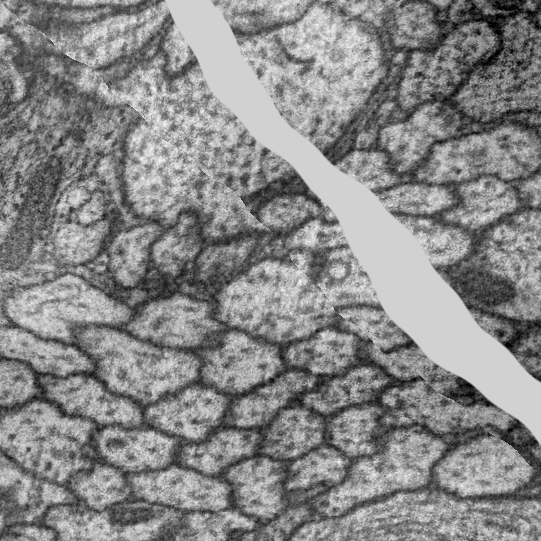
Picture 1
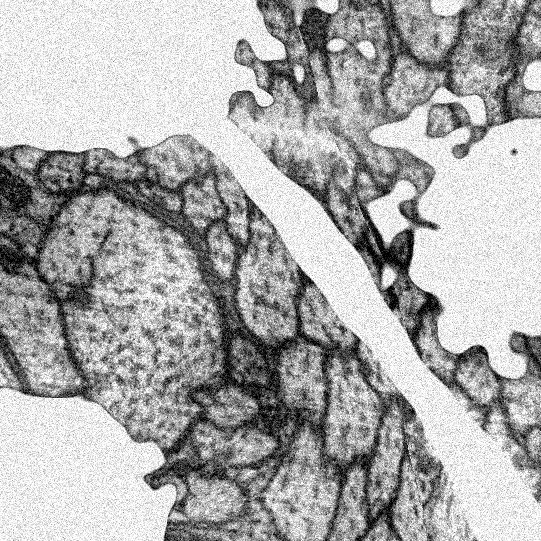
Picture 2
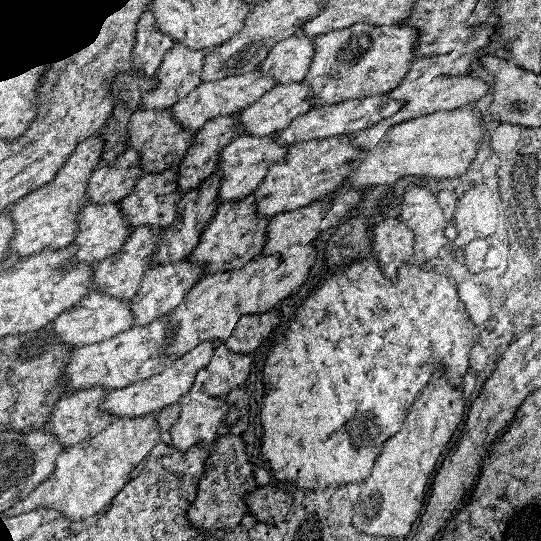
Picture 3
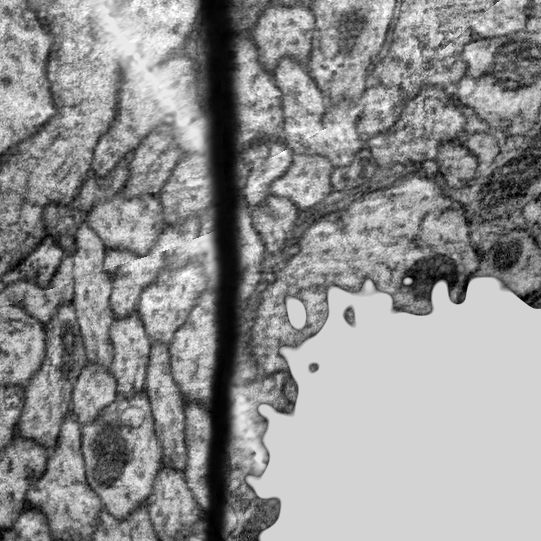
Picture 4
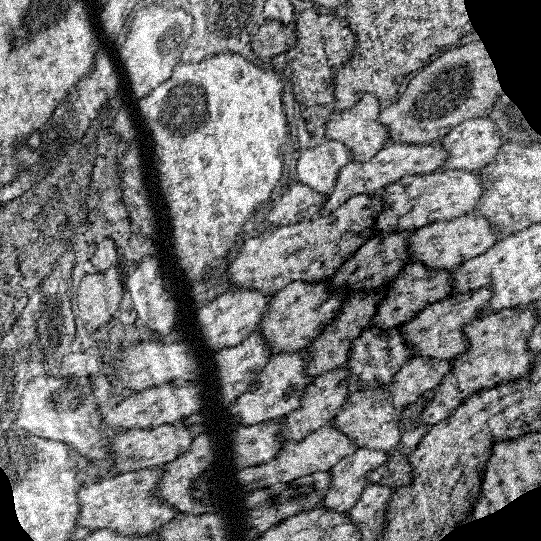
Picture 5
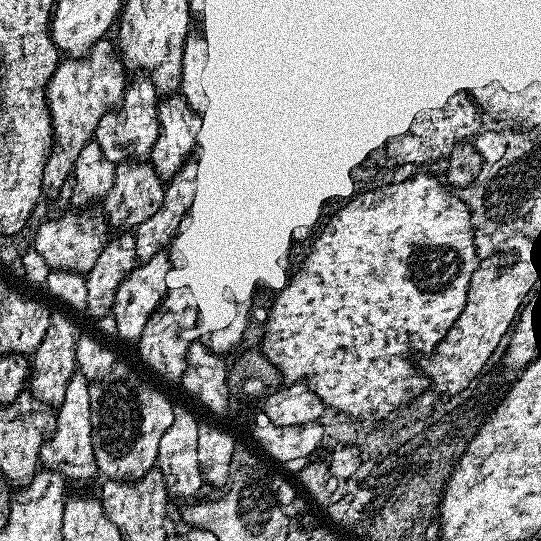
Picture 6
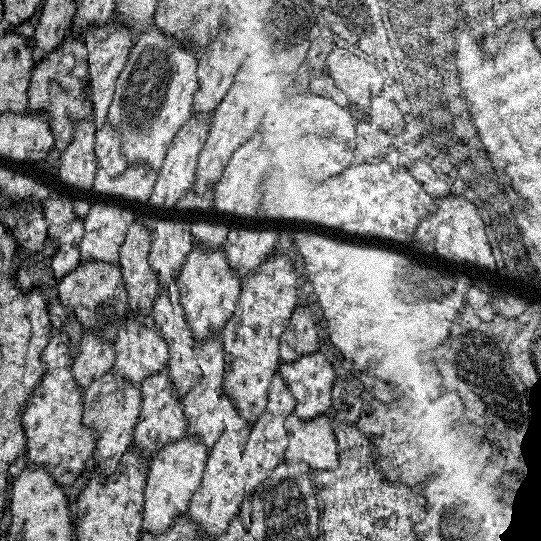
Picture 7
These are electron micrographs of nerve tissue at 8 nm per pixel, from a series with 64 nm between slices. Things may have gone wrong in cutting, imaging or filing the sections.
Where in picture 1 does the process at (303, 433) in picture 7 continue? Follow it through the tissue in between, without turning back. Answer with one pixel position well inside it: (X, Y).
(433, 123)

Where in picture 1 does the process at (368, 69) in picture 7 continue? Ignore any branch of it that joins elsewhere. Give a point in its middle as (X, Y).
(76, 244)

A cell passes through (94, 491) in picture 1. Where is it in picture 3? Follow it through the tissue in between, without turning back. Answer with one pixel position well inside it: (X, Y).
(290, 59)

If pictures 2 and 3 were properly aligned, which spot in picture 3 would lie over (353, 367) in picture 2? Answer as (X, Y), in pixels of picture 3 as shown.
(280, 184)

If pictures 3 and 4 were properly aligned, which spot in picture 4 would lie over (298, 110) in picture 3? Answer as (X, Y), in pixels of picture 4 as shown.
(141, 386)

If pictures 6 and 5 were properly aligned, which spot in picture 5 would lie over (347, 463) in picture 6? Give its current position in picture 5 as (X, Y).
(102, 254)

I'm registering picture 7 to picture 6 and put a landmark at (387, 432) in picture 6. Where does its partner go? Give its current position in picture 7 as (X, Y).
(419, 152)

